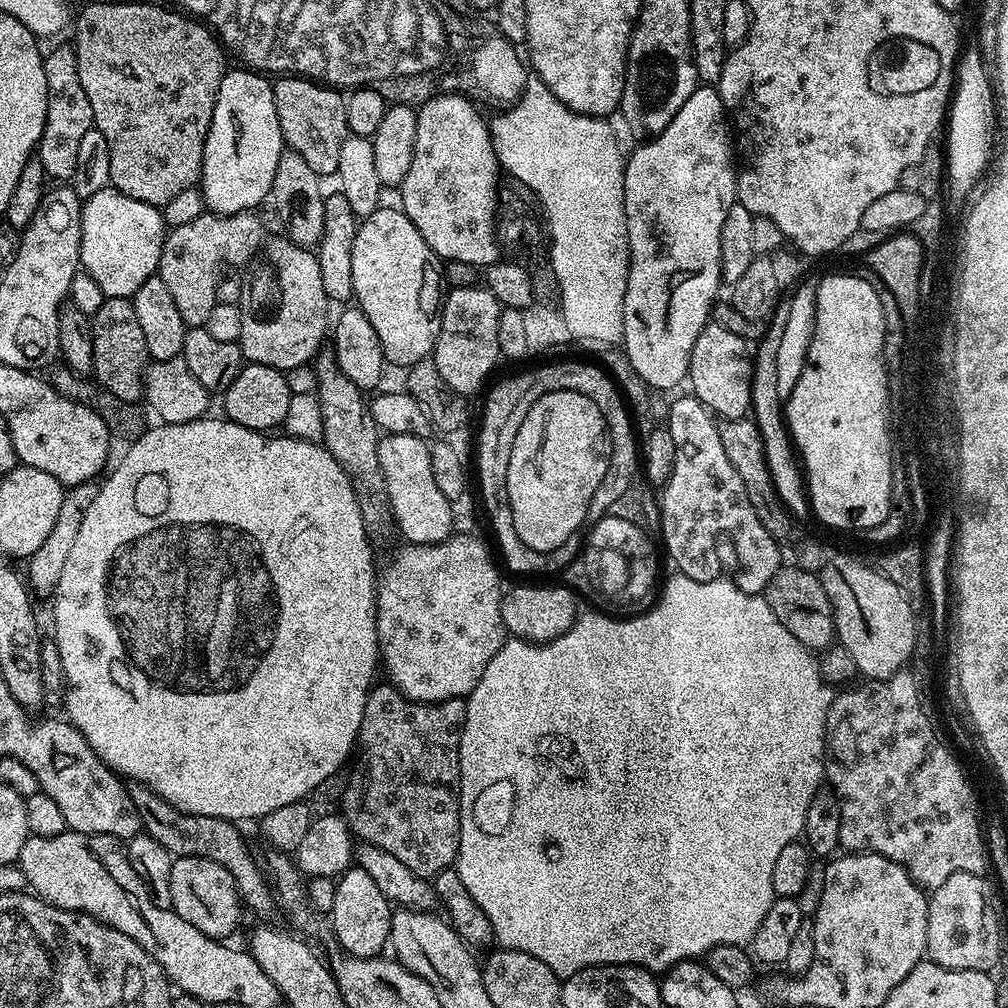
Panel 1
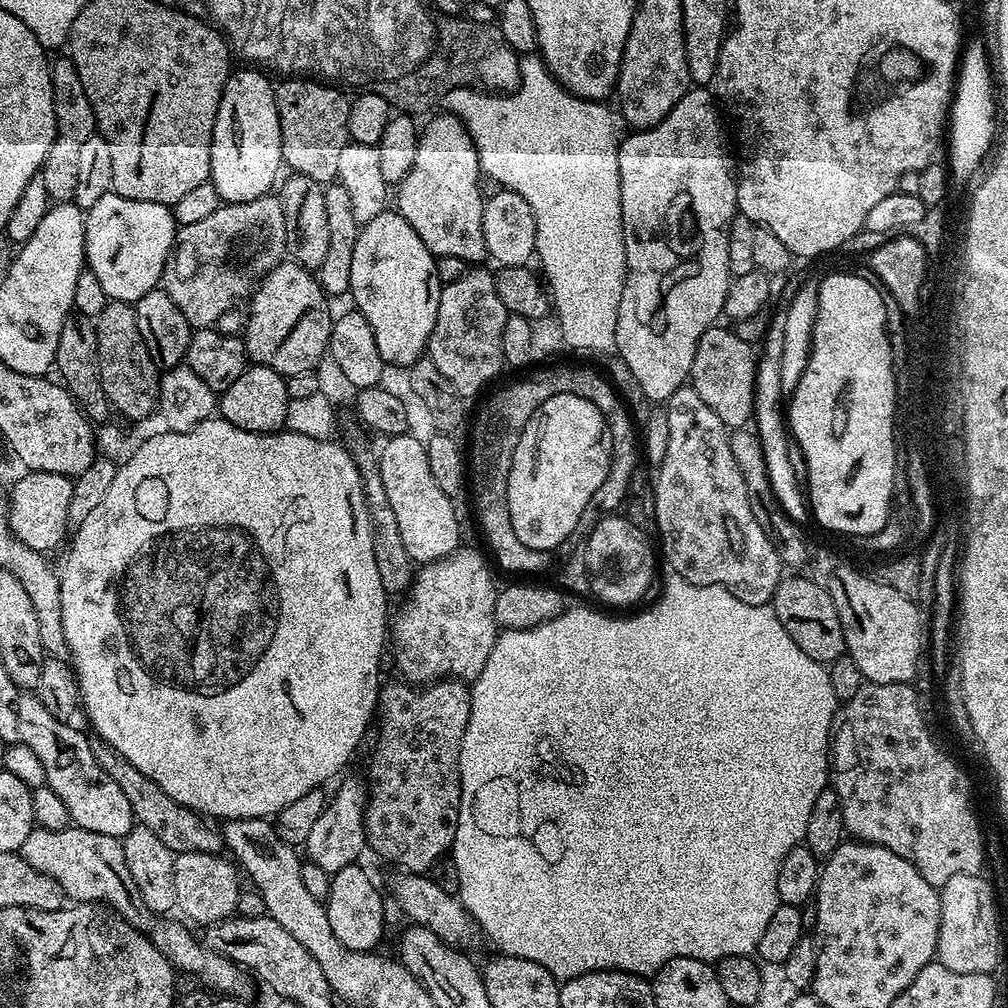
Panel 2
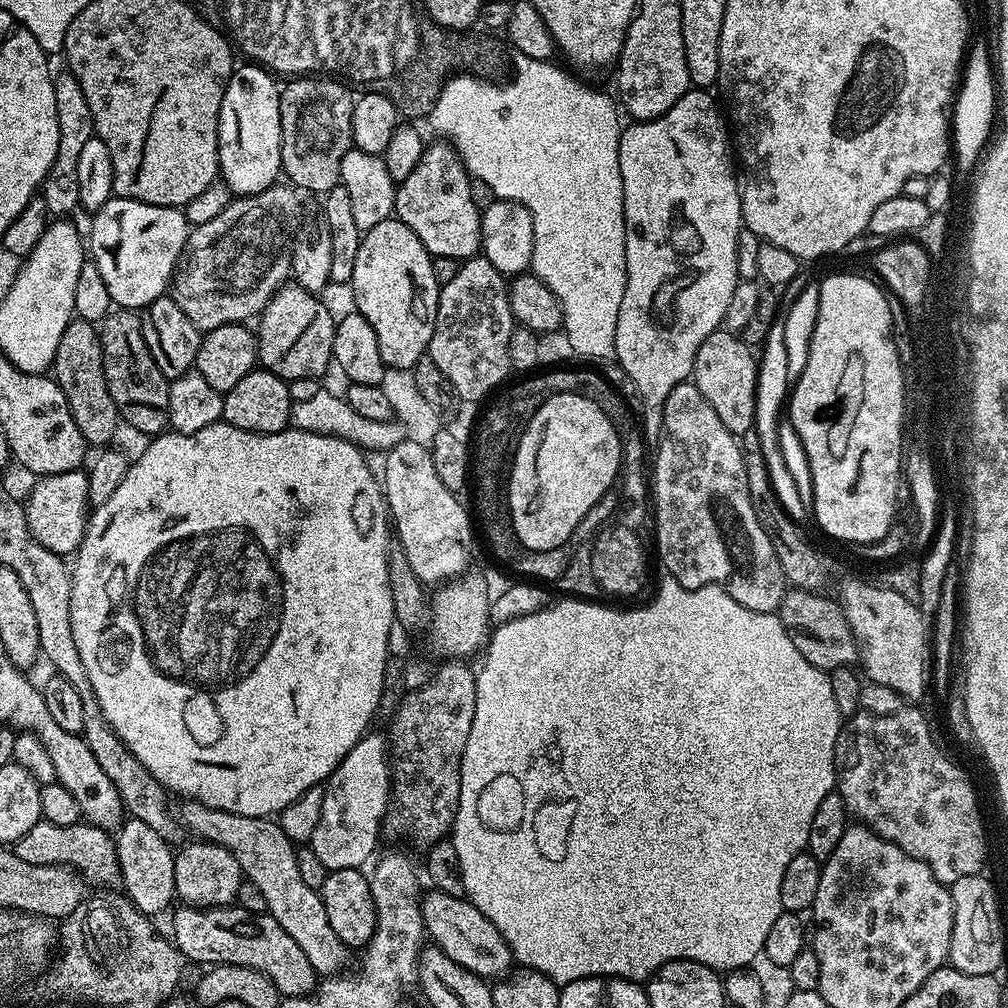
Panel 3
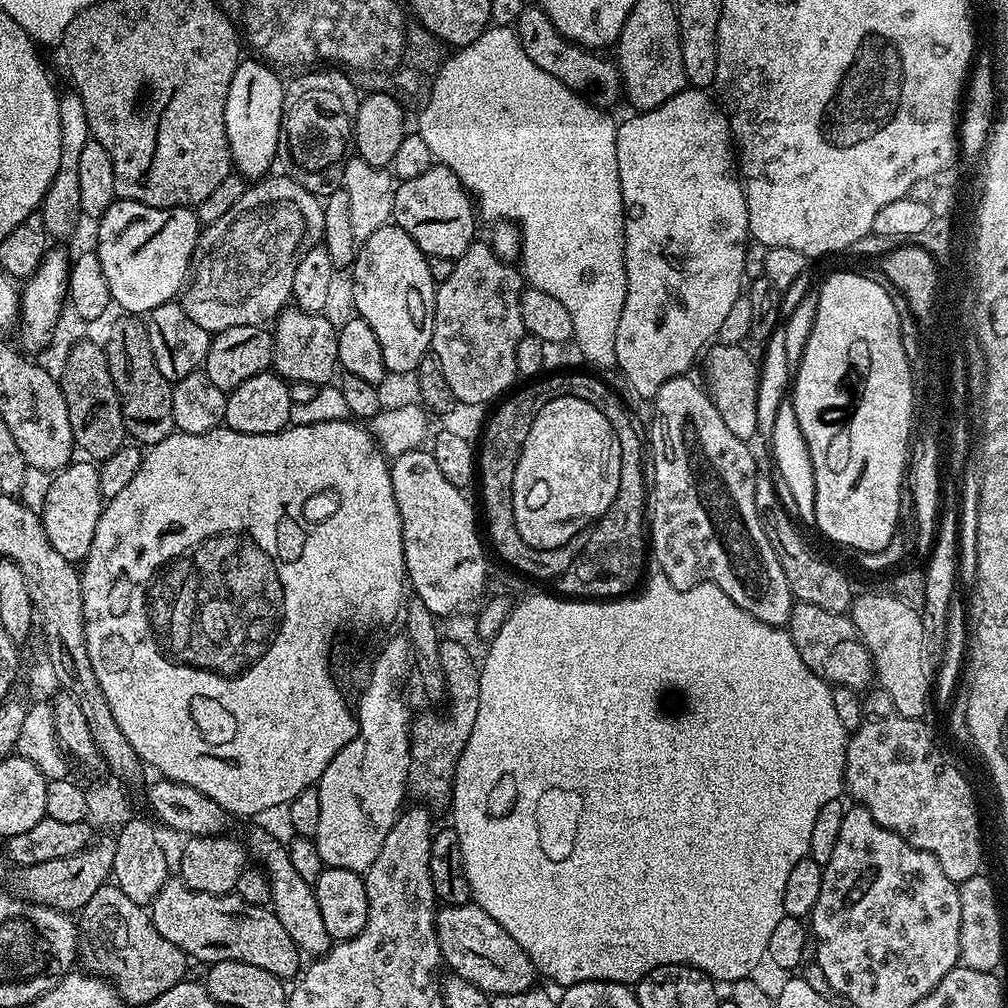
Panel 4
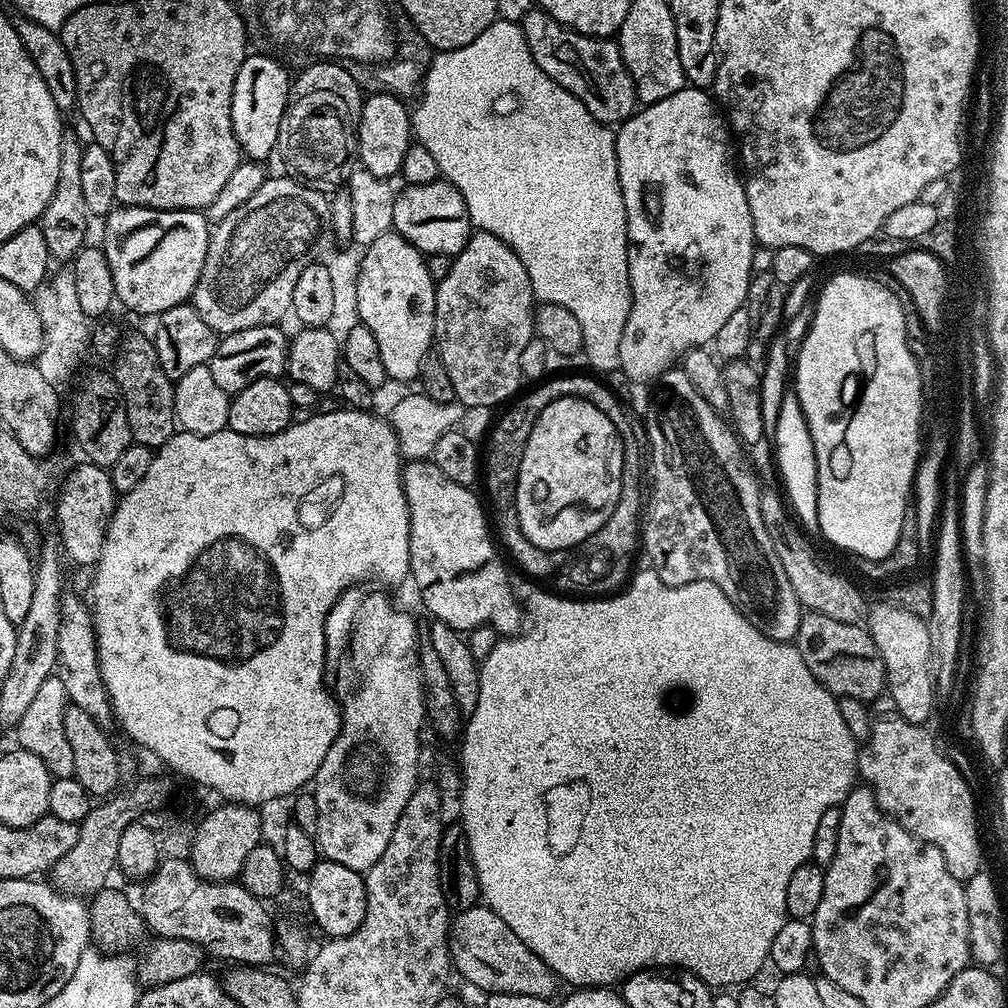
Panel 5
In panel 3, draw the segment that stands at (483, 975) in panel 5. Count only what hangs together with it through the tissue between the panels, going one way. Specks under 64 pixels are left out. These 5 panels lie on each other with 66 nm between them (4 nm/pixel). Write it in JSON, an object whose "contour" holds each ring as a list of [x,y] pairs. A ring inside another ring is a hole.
{"contour":[[[425,891],[420,909],[427,939],[440,948],[446,958],[454,958],[458,966],[489,982],[513,971],[514,957],[510,946],[502,938],[502,934],[498,934],[494,922],[490,922],[490,918],[486,918],[486,914],[482,914],[482,910],[478,910],[478,906],[474,906],[463,895],[451,896],[448,892]]]}

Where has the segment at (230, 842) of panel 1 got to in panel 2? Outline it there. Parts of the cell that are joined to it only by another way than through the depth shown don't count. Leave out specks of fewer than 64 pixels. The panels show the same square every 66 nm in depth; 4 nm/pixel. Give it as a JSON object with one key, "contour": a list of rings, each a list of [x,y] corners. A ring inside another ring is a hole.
{"contour":[[[101,736],[91,737],[90,750],[94,750],[94,758],[98,758],[98,766],[102,766],[102,770],[106,770],[106,774],[110,774],[114,782],[118,782],[122,794],[126,794],[130,802],[133,821],[146,826],[146,830],[151,830],[171,852],[174,854],[181,852],[219,853],[224,848],[224,837],[221,829],[217,825],[216,828],[212,825],[215,823],[201,818],[186,806],[174,802],[174,798],[170,798],[170,794],[166,794],[162,786],[158,786],[158,782],[146,778],[146,774],[142,774],[138,766],[130,766],[130,762],[126,762],[126,758],[122,758],[122,754],[118,754],[118,750],[109,746]]]}

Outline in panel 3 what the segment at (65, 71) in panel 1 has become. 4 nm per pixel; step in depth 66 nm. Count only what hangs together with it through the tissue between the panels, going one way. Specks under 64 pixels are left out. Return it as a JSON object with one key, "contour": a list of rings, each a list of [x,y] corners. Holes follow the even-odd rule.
{"contour":[[[70,74],[57,75],[54,80],[54,102],[58,110],[58,154],[54,154],[54,162],[46,174],[42,185],[42,198],[46,202],[46,210],[49,217],[64,218],[68,212],[77,211],[80,208],[80,195],[78,194],[78,158],[82,155],[82,146],[94,139],[92,127],[92,115],[90,105],[86,103],[86,94],[82,94],[82,86]]]}

